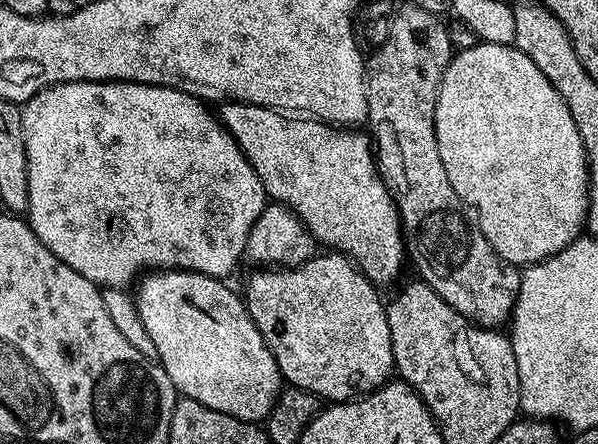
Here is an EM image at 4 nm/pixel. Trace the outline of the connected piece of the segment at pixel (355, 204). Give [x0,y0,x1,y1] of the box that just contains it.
[219,101,407,285]

